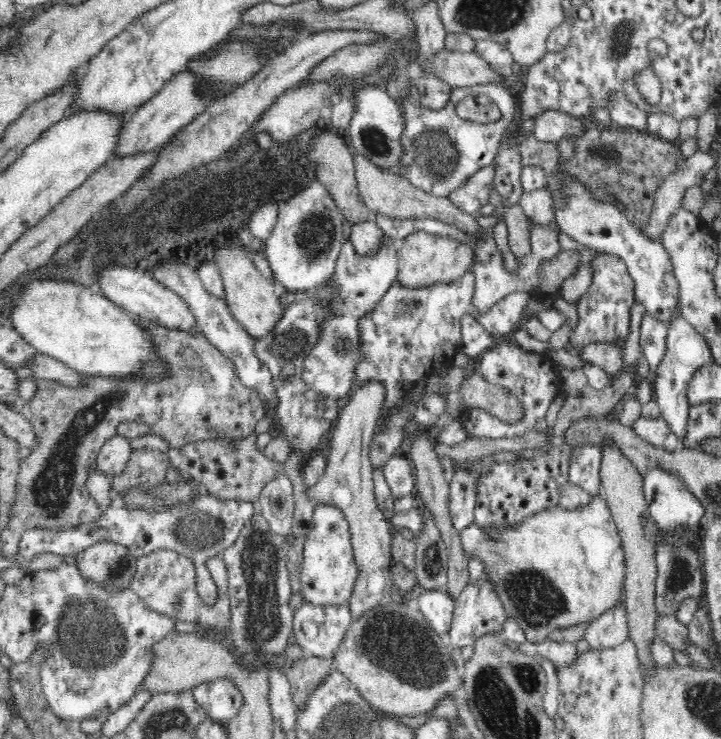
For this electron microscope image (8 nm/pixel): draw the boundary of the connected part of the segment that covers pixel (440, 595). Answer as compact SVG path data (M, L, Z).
M422 590L415 603L432 630L444 638L453 621L454 606L455 599L446 590Z

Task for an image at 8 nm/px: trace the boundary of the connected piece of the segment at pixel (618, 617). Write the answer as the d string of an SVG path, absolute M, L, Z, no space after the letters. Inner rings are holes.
M622 602L622 606L610 610L600 618L590 622L583 636L592 649L602 650L618 646L628 638L629 628L624 602Z

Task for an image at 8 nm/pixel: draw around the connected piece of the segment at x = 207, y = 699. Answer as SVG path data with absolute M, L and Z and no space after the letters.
M220 678L195 686L191 691L209 719L217 723L233 720L245 706L240 688L227 678Z

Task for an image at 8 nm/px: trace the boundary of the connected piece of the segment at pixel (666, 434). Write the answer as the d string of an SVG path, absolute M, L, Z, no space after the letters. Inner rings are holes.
M660 415L656 418L640 417L631 426L633 431L642 439L662 450L673 452L680 448L680 442L673 429Z

